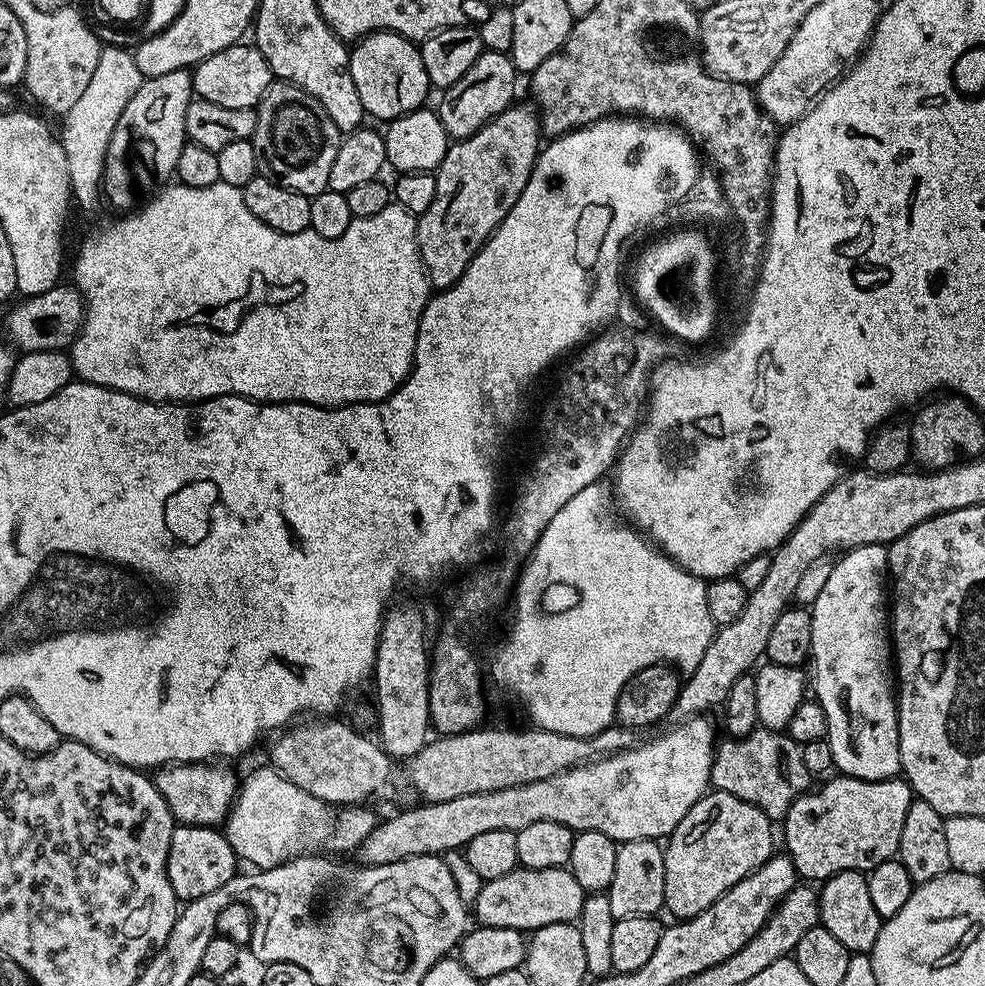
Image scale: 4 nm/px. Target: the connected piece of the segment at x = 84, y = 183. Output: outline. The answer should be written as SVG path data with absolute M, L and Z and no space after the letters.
M102 47L101 56L98 58L98 66L95 67L94 74L91 75L90 82L87 83L83 95L79 96L79 101L71 107L70 111L62 116L64 129L59 129L58 135L60 145L66 150L66 162L70 170L70 182L72 183L72 195L84 204L92 204L102 196L102 181L104 178L104 159L106 150L110 146L110 134L114 134L114 126L118 126L118 118L122 118L122 110L126 110L126 102L138 94L138 86L142 86L145 81L142 70L138 70L138 62L131 51L124 48Z

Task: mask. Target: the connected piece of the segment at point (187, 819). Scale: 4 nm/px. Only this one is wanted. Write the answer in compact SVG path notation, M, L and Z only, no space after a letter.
M220 762L202 764L174 764L165 766L155 773L156 788L166 798L172 817L180 824L193 824L203 828L223 825L228 812L236 800L238 776Z

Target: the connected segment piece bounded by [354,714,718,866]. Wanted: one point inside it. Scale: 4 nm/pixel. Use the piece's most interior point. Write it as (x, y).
(642, 793)

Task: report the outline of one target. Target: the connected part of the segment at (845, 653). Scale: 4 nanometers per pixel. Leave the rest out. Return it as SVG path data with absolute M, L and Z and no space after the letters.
M867 544L857 548L847 549L833 563L830 578L826 578L826 586L822 586L822 594L810 605L812 613L812 655L811 667L816 667L815 699L819 700L822 710L826 710L828 723L827 740L830 750L834 750L834 768L837 773L853 776L859 780L891 780L901 775L900 751L898 750L898 718L896 717L897 693L894 691L894 649L890 635L890 596L886 589L889 587L888 549L882 544Z

